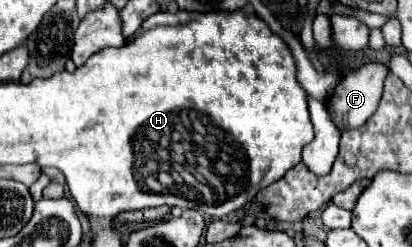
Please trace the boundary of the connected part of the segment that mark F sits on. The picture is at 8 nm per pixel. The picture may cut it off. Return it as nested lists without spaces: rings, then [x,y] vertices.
[[[367,62],[365,66],[347,72],[341,82],[337,84],[335,92],[331,94],[331,98],[327,100],[327,110],[331,120],[335,122],[335,126],[339,130],[349,130],[349,128],[359,128],[367,122],[367,118],[377,110],[381,92],[383,92],[383,82],[387,76],[387,68],[379,62]]]

